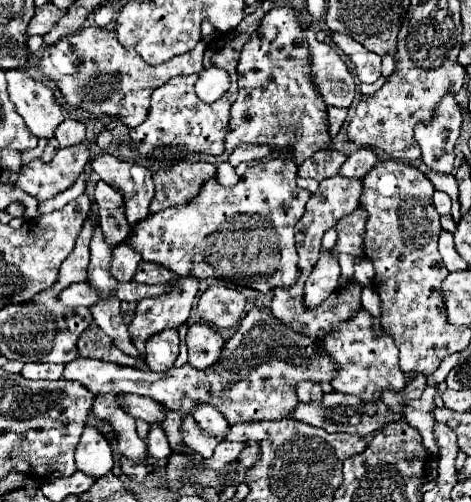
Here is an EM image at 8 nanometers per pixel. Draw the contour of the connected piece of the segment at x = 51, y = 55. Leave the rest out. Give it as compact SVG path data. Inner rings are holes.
M88 27L44 49L38 67L46 79L56 83L70 109L86 109L94 117L114 117L132 129L146 119L150 109L150 93L154 93L154 89L162 87L170 77L202 71L202 55L206 51L204 39L192 53L172 57L162 65L152 67L146 65L138 53L122 47L112 35L116 35L114 29Z

